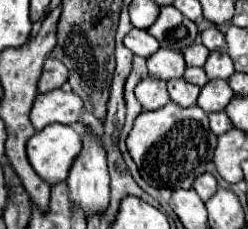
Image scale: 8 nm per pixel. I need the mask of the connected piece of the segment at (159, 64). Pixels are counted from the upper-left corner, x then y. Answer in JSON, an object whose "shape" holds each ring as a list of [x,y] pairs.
{"shape":[[[159,48],[155,54],[151,54],[147,58],[147,70],[149,76],[155,76],[159,80],[171,80],[171,78],[179,78],[185,72],[185,58],[181,52],[177,50],[167,50],[167,48]]]}

